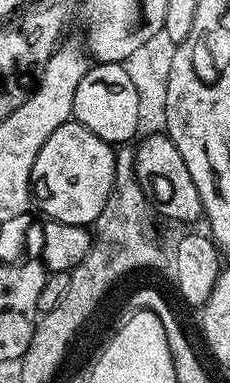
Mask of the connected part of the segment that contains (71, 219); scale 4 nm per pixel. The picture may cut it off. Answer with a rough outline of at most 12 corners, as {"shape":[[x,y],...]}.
{"shape":[[61,125],[31,170],[47,219],[90,228],[105,209],[115,151]]}

